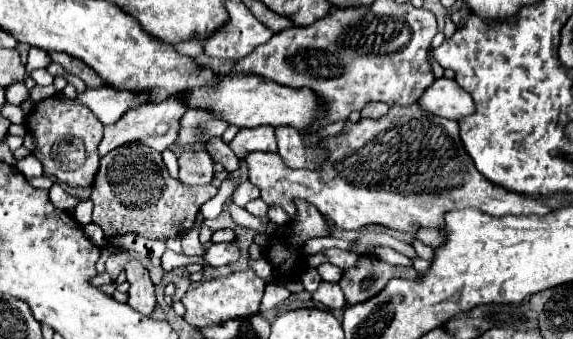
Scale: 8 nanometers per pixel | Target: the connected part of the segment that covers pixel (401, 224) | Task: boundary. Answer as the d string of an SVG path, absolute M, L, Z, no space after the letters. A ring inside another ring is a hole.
M419 104L413 106L391 106L389 114L379 120L359 120L357 124L347 122L347 128L341 136L331 136L323 142L331 150L329 160L323 170L289 170L279 154L271 152L249 152L243 160L249 166L249 182L259 186L261 198L265 204L281 206L289 218L295 216L293 198L303 198L311 202L325 218L333 220L343 230L357 230L369 224L379 224L385 228L417 234L419 228L445 228L445 214L459 208L479 208L483 212L505 216L505 214L549 214L551 206L525 198L517 192L509 192L501 186L495 186L479 174L473 160L465 152L461 142L459 124L441 116L427 114Z

